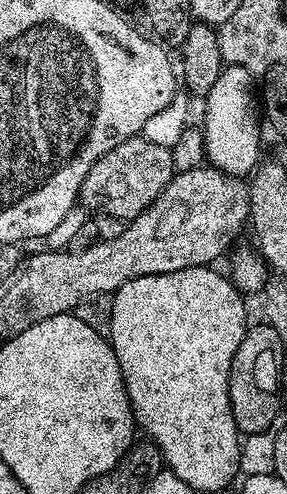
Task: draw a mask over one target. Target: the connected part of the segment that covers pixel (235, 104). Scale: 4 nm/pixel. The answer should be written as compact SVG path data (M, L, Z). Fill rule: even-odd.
M225 65L211 91L203 99L205 113L201 130L204 135L205 156L208 164L225 174L245 177L260 162L259 105L255 103L255 81L245 67ZM258 113L258 117L257 117Z

